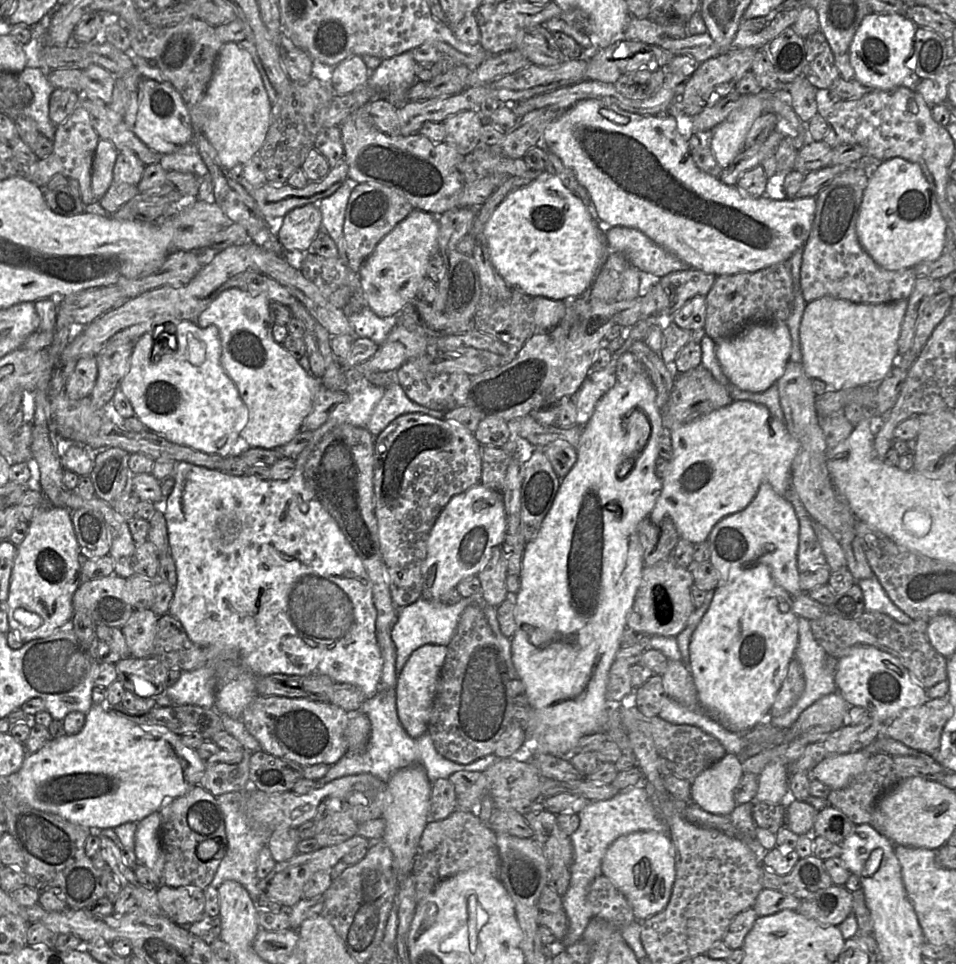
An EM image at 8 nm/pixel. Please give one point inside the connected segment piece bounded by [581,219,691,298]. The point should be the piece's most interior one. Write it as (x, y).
(647, 256)

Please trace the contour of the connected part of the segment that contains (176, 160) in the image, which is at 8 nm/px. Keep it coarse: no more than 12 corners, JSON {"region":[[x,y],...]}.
{"region":[[193,139],[159,163],[167,172],[210,174]]}

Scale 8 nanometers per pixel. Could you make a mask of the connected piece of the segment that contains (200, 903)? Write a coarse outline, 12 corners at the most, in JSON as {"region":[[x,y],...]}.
{"region":[[160,885],[164,915],[187,929],[204,912],[197,887]]}

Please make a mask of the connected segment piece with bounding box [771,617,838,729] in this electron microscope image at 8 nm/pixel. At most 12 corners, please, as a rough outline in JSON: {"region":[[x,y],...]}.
{"region":[[798,617],[795,659],[805,688],[783,715],[780,729],[823,696],[838,692],[828,655],[815,640],[810,620]]}

